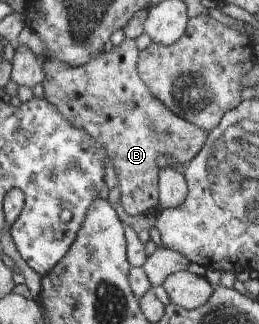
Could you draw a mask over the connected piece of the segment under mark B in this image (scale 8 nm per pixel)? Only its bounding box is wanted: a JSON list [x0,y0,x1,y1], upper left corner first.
[42,37,209,217]

